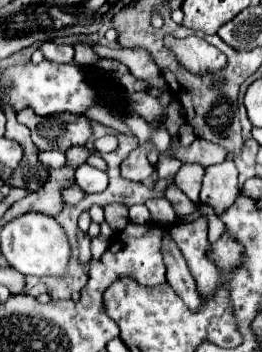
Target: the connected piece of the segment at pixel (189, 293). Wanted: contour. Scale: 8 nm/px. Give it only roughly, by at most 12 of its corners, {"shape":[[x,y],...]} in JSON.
{"shape":[[166,237],[162,253],[170,287],[198,311],[202,301],[176,243]]}

